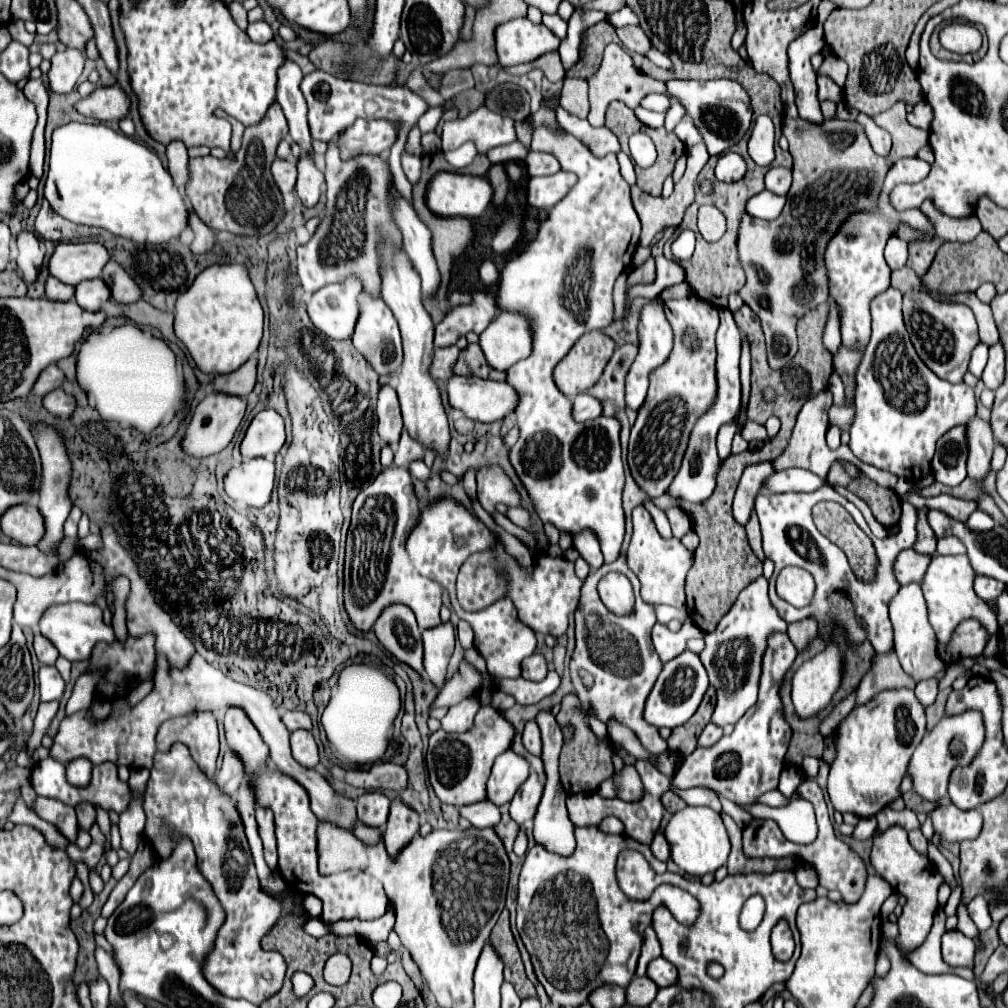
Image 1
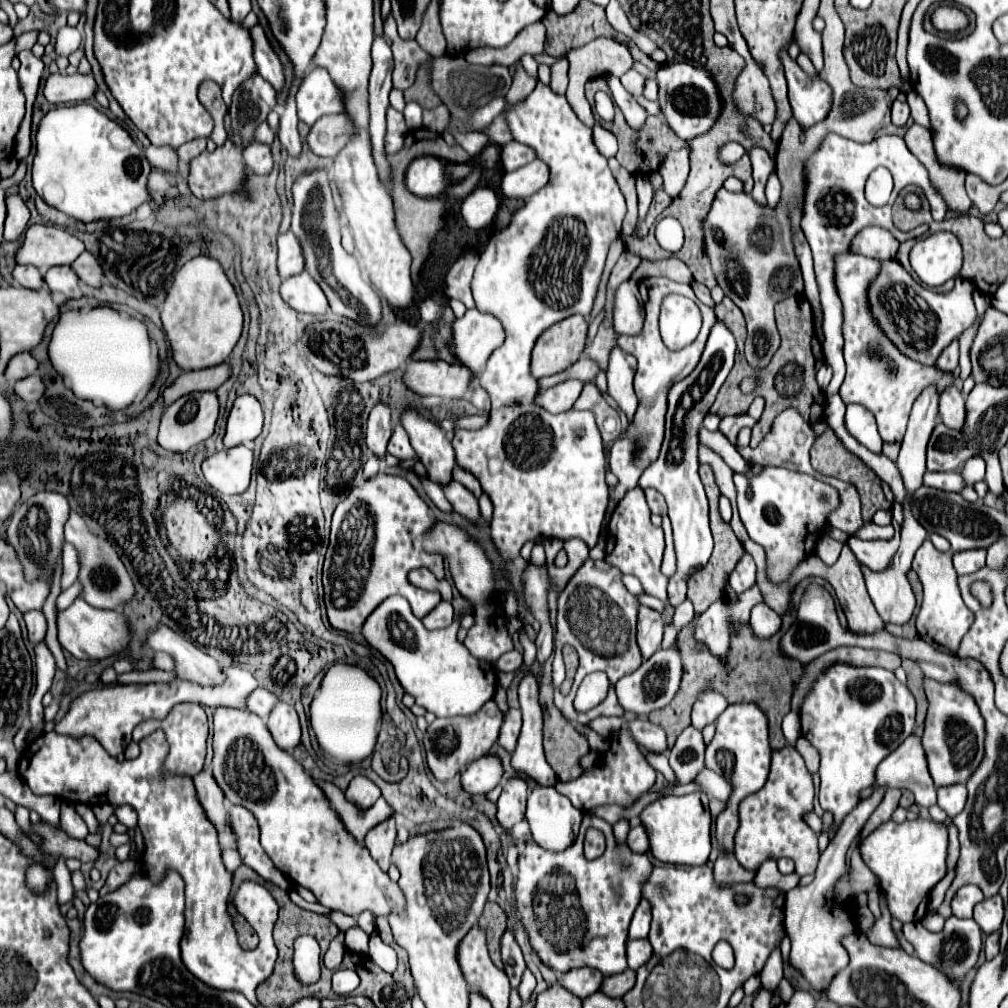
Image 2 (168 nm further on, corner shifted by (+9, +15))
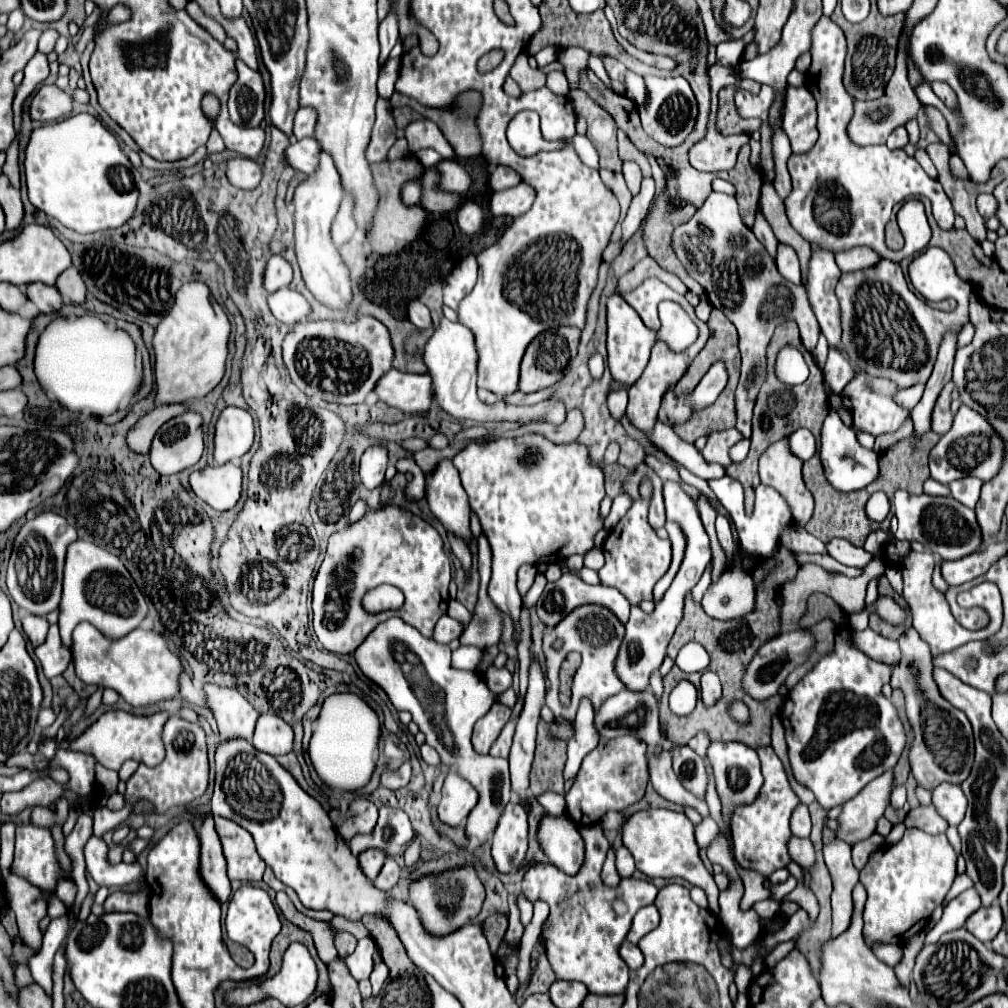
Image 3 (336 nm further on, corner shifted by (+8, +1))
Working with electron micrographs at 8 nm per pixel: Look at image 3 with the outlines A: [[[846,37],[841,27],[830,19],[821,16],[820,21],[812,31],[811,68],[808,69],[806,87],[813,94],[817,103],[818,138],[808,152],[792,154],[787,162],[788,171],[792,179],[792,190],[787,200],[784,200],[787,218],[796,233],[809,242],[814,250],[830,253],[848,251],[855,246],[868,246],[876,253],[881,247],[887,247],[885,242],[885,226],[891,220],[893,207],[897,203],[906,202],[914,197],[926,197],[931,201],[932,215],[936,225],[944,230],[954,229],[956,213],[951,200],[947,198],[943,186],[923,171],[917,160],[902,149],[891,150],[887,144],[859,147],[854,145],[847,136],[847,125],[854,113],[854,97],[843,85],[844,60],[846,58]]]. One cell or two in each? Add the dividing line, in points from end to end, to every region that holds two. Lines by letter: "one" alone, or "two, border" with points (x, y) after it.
A: one

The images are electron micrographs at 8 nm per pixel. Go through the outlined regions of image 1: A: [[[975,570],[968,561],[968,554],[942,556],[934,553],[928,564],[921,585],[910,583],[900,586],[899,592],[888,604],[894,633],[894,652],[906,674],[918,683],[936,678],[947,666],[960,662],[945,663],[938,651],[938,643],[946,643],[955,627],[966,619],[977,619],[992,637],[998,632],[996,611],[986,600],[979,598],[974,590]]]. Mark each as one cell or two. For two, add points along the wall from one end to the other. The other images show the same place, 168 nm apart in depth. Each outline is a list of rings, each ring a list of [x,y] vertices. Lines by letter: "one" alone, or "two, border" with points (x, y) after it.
A: two, border (920, 585), (926, 605), (927, 618), (938, 642)

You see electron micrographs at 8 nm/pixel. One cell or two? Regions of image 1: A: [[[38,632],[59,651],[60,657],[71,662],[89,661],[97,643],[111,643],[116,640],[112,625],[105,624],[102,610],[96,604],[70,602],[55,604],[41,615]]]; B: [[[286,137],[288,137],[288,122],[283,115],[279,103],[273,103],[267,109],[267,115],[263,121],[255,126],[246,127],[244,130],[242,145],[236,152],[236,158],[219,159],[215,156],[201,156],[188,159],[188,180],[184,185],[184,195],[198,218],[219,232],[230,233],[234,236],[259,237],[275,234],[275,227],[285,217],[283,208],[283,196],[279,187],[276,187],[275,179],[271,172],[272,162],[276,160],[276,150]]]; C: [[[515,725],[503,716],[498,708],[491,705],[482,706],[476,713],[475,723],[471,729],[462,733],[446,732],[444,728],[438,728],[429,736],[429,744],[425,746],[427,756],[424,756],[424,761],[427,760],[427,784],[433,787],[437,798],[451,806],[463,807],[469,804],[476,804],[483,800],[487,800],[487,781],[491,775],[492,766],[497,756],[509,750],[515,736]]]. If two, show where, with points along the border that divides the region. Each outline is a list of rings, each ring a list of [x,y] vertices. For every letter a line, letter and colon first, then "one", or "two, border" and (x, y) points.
A: one
B: one
C: one

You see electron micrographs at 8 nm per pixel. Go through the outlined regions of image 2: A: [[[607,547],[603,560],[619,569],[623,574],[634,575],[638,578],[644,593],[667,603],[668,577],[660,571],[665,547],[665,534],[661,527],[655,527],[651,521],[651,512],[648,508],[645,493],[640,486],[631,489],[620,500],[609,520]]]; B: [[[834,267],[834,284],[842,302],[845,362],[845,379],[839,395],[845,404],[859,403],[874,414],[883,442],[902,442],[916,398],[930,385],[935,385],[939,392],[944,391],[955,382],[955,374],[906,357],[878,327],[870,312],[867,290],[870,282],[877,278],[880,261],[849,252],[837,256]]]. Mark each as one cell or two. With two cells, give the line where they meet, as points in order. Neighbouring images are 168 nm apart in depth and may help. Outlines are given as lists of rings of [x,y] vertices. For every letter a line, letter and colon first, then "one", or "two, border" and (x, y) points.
A: one
B: one

